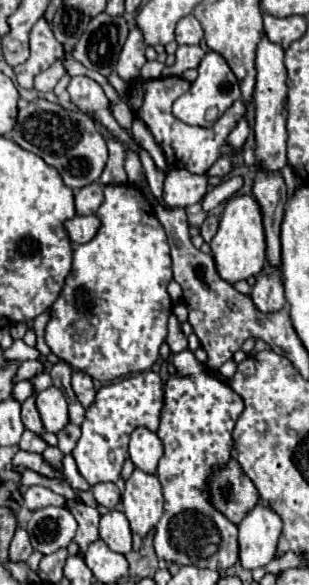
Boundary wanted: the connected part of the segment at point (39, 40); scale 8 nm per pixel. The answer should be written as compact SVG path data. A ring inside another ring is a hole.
M40 18L34 28L32 28L32 38L30 38L30 58L16 66L16 80L22 88L32 88L34 76L42 70L46 70L56 58L60 58L64 54L62 44L58 44L58 40L54 40L54 34L50 30L50 26L46 24L44 18Z

